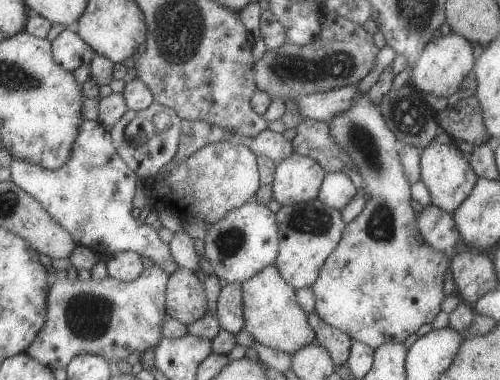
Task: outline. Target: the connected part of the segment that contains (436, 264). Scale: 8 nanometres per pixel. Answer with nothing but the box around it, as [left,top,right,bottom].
[311,93,450,350]

